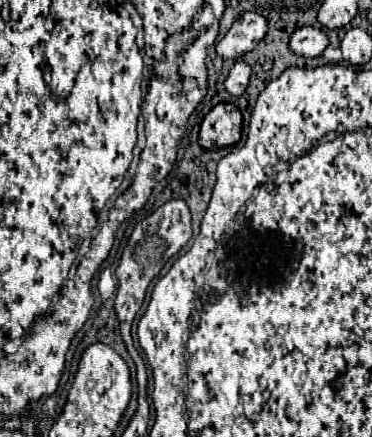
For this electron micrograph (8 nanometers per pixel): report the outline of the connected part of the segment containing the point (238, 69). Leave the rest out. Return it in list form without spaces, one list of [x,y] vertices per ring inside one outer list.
[[[241,58],[235,60],[233,68],[229,70],[229,76],[225,80],[225,88],[231,96],[241,96],[251,80],[251,66],[247,62],[243,62]]]

